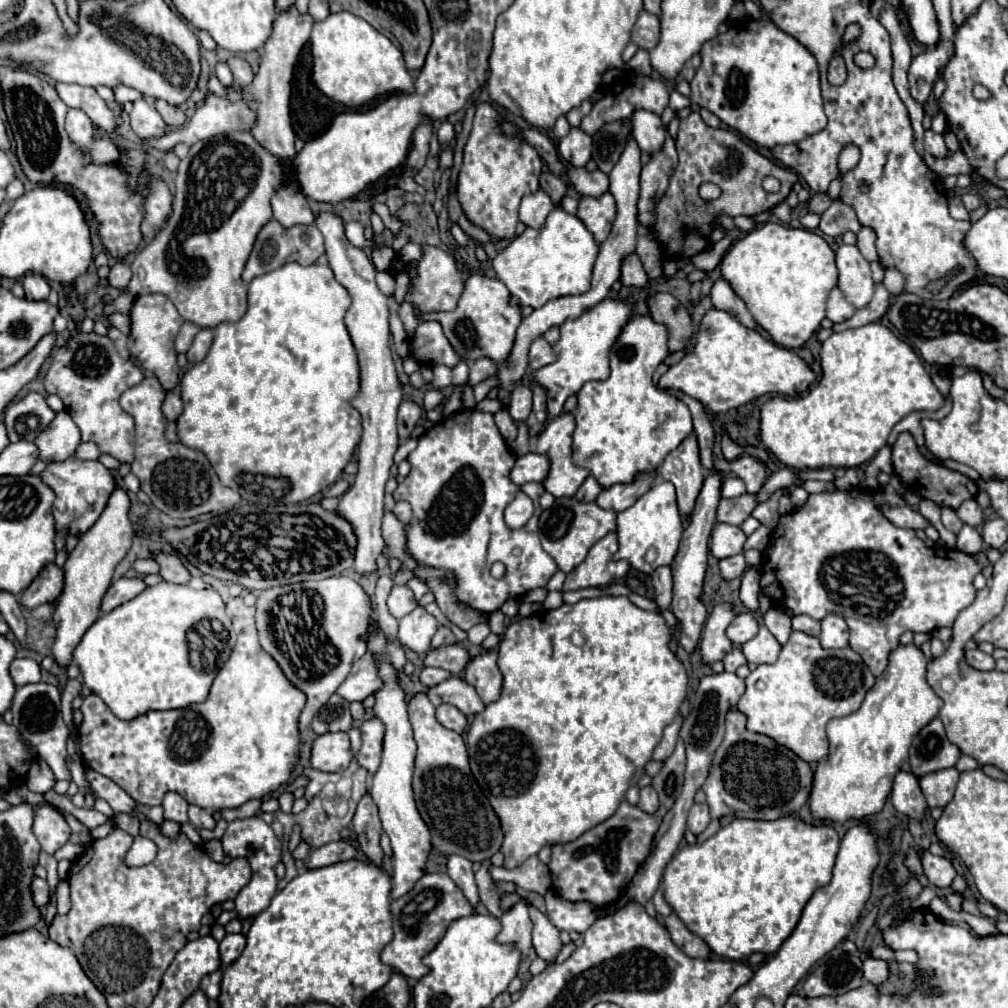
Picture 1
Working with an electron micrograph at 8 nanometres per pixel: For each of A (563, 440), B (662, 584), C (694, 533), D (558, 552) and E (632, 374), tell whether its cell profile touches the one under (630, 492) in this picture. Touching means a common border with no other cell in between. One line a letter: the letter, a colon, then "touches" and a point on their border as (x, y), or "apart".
A: apart
B: apart
C: apart
D: touches (605, 508)
E: touches (631, 481)

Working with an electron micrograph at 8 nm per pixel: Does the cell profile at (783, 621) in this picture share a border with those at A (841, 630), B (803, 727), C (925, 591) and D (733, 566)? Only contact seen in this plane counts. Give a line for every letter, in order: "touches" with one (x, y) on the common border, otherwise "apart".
A: apart
B: touches (788, 638)
C: touches (783, 609)
D: apart

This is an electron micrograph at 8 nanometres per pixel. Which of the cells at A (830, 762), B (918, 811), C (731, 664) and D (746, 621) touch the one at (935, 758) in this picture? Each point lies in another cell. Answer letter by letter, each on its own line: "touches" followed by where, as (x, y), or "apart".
A: touches (916, 734)
B: touches (912, 773)
C: apart
D: apart

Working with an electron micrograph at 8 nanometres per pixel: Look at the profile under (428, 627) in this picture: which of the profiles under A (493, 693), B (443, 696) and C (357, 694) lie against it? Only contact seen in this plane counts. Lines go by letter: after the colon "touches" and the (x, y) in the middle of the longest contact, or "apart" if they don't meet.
A: apart
B: apart
C: apart

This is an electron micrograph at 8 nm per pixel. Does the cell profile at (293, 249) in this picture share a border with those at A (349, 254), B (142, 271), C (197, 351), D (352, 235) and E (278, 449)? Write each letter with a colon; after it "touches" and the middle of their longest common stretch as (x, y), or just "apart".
A: touches (322, 237)
B: touches (251, 251)
C: apart
D: apart
E: touches (283, 265)

